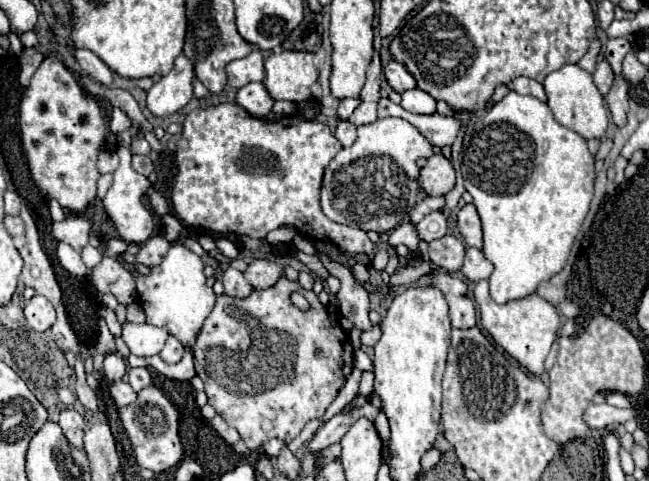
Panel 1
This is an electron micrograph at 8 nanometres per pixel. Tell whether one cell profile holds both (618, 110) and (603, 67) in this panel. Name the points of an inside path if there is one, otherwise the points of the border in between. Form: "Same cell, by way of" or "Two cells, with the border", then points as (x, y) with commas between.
Two cells, with the border (605, 97), (608, 95), (608, 92), (612, 87), (615, 75)

